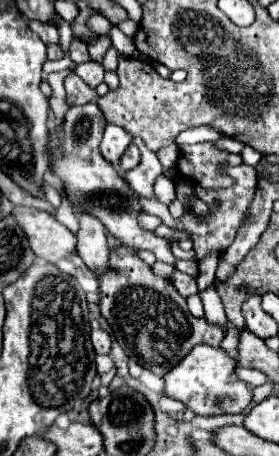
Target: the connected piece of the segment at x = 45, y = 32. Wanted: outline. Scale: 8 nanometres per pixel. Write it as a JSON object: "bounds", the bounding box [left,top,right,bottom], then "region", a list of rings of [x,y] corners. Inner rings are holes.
{"bounds":[28,20,58,44],"region":[[[28,20],[28,26],[32,32],[36,32],[46,44],[54,42],[58,44],[58,30],[52,24],[44,24],[44,22],[36,22],[36,20]]]}

